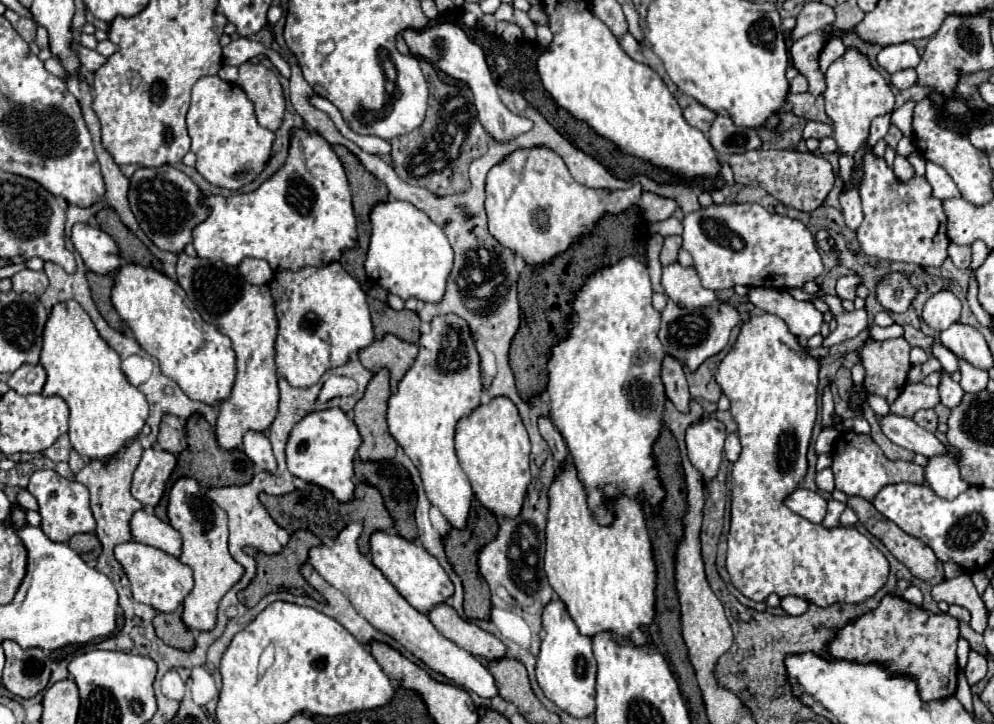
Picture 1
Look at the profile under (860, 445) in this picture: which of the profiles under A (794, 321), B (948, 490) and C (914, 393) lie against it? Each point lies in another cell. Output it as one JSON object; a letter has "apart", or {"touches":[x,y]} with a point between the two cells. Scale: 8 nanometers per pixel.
{"A":"apart","B":{"touches":[925,475]},"C":"apart"}

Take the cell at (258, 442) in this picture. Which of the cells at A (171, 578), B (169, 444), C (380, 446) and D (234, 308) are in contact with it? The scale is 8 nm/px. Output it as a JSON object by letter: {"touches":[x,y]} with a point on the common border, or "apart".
{"A":"apart","B":"apart","C":"apart","D":{"touches":[248,430]}}

